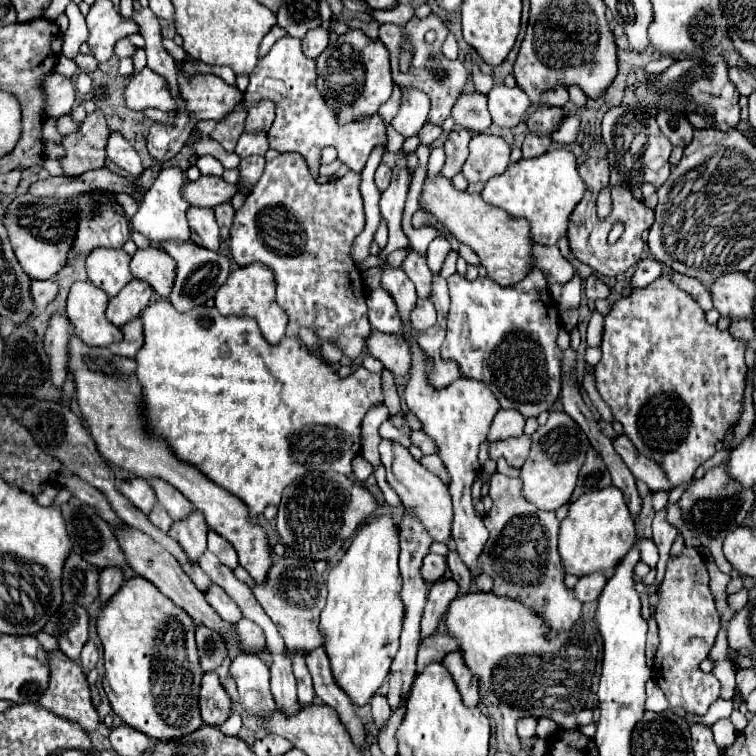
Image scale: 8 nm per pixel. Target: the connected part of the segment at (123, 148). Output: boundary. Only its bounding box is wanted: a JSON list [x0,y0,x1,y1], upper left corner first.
[105,132,143,176]

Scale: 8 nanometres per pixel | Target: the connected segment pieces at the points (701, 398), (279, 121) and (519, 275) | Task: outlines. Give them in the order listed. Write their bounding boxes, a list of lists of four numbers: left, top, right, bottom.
[[595,276,747,488],[243,36,385,174],[421,178,533,284]]

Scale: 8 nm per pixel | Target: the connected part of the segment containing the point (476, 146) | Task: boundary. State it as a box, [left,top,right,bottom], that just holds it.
[461,134,509,184]

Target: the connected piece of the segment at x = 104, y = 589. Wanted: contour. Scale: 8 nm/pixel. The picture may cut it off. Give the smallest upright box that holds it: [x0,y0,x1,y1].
[99,568,125,602]

